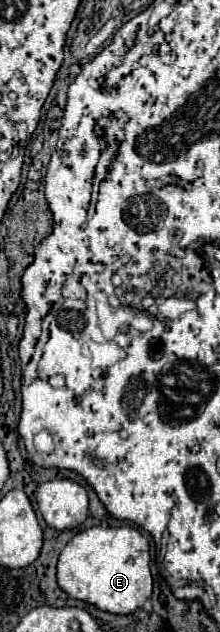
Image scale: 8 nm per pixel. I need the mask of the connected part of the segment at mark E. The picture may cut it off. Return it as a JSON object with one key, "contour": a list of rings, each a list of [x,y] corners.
{"contour":[[[132,526],[86,528],[60,552],[58,584],[68,596],[88,602],[104,612],[132,614],[152,596],[150,544],[146,536]]]}

